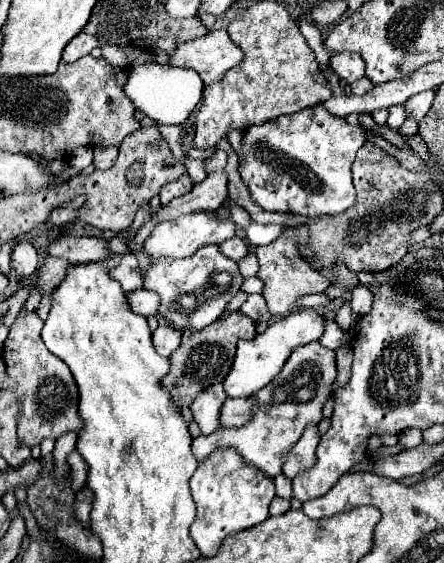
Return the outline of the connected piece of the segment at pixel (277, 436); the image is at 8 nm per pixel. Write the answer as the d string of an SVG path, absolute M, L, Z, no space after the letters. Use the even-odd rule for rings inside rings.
M310 342L310 346L302 346L298 350L294 350L294 354L290 354L286 366L282 368L282 374L278 374L278 378L274 378L274 382L270 382L270 386L264 386L262 390L258 390L256 396L256 404L254 404L254 418L240 428L220 428L210 436L196 436L192 440L192 452L198 460L208 458L218 446L232 446L240 452L240 456L254 464L256 468L260 468L262 472L266 472L268 476L278 476L282 472L282 456L292 448L292 444L300 438L300 434L304 432L306 424L310 422L320 422L322 420L322 406L328 400L330 392L332 392L332 382L336 380L336 360L334 360L334 350L324 348L320 342Z

